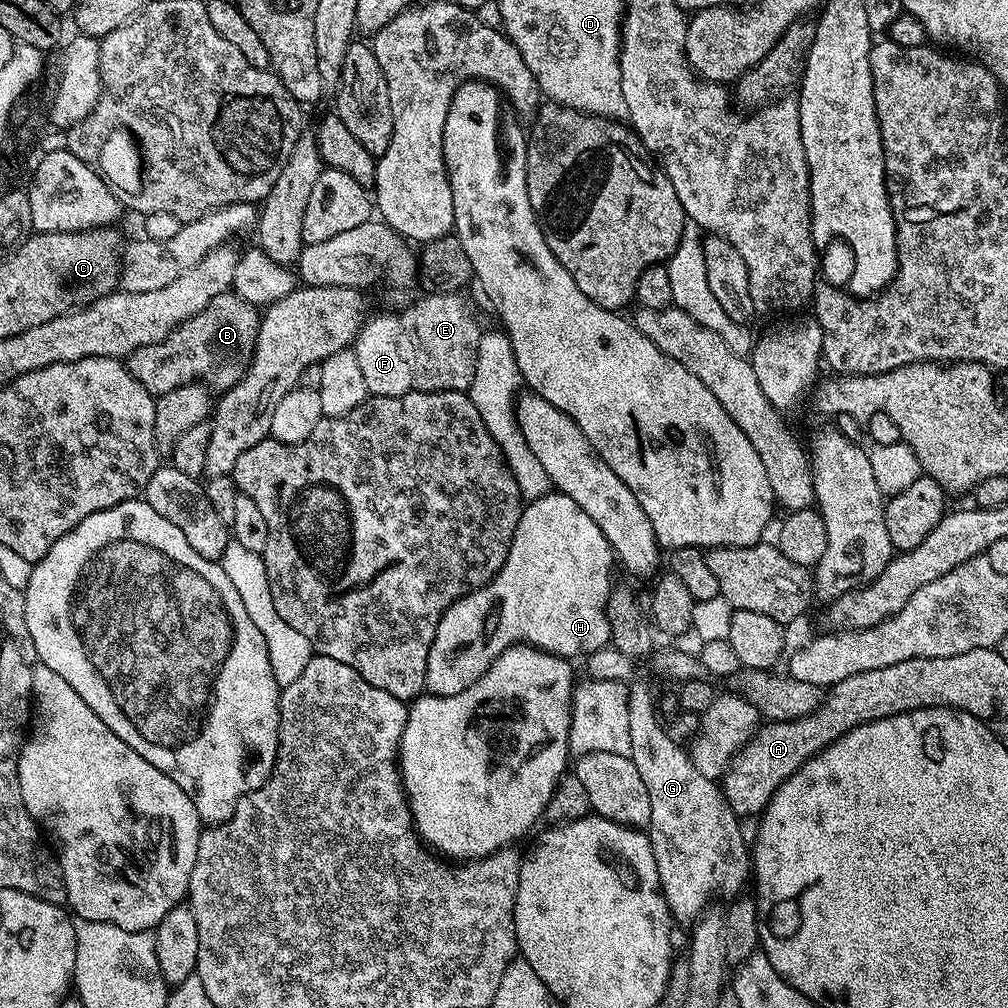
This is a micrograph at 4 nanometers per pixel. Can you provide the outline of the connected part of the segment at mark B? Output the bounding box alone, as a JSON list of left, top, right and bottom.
[126,290,261,397]

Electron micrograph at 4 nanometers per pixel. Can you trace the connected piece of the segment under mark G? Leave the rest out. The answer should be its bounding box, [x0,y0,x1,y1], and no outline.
[626,684,750,926]

